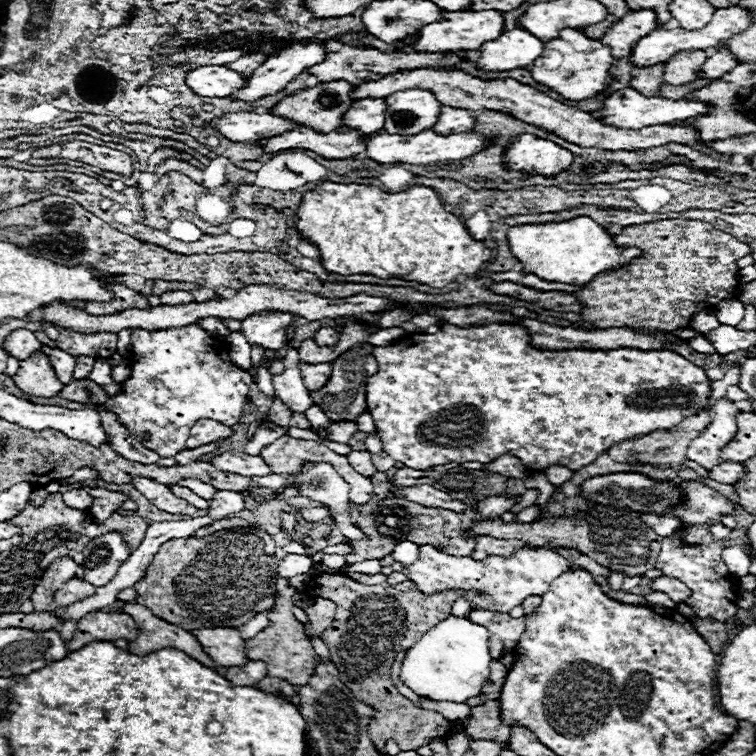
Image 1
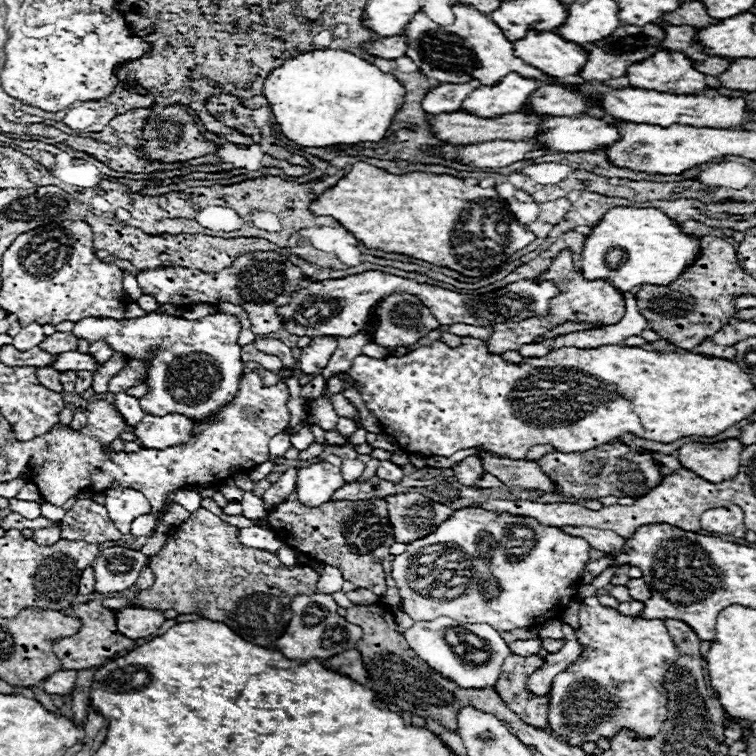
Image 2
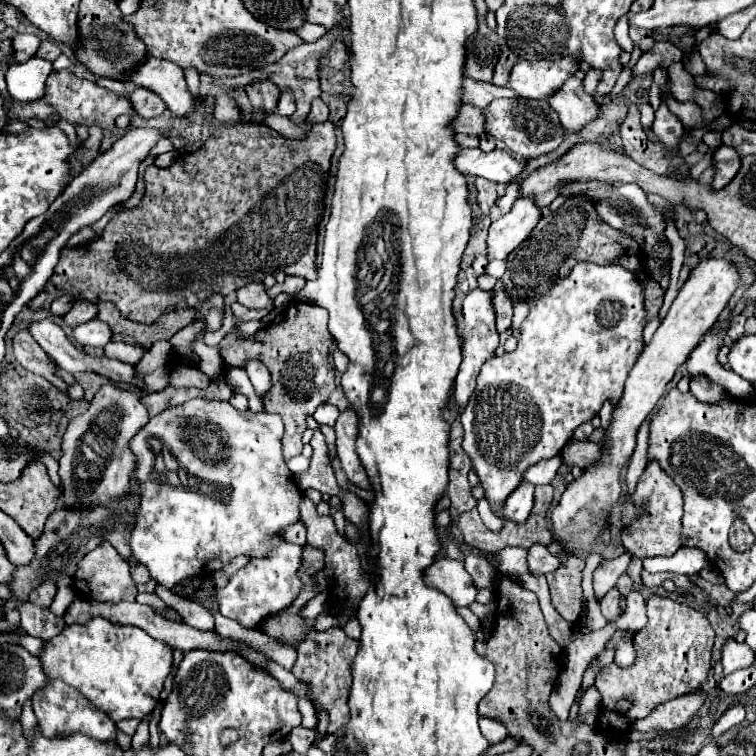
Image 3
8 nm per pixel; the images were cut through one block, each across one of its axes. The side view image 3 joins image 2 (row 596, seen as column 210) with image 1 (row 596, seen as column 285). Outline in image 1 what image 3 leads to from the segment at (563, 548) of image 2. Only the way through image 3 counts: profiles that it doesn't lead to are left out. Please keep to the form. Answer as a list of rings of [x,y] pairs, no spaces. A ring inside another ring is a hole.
[[[420,546],[418,560],[414,564],[404,564],[402,574],[408,580],[416,582],[416,588],[426,594],[438,594],[444,590],[464,590],[464,596],[470,602],[470,608],[482,608],[492,612],[510,612],[514,606],[520,606],[528,596],[544,596],[554,578],[564,574],[570,568],[570,562],[548,548],[520,548],[510,558],[504,556],[486,556],[484,560],[474,560],[470,556],[448,556],[438,552],[434,546]]]

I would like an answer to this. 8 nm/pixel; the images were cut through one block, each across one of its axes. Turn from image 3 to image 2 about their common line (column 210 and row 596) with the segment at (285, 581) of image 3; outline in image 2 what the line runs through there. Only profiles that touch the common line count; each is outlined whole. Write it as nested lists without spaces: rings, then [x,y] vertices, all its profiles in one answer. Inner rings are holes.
[[[588,596],[580,606],[580,628],[576,630],[576,638],[582,646],[580,658],[552,680],[548,692],[548,726],[552,734],[564,738],[564,742],[570,746],[598,742],[600,738],[612,740],[622,728],[630,728],[640,736],[654,738],[668,716],[668,690],[664,688],[664,674],[678,658],[678,648],[668,634],[664,620],[624,616],[616,608],[602,606],[596,596]]]

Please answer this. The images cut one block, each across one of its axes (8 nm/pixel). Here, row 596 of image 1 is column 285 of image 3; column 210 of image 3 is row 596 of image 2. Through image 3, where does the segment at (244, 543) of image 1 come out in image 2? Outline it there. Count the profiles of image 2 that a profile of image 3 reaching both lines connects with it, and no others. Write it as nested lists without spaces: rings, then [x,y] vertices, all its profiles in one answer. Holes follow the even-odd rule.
[[[198,508],[190,514],[186,522],[182,522],[166,540],[164,548],[150,558],[148,564],[156,576],[154,584],[146,590],[140,590],[136,598],[128,602],[132,606],[142,608],[158,608],[158,610],[176,610],[180,614],[200,614],[208,620],[224,622],[232,632],[240,638],[262,646],[272,648],[274,640],[280,638],[292,618],[290,602],[298,594],[314,594],[320,574],[310,566],[304,568],[288,568],[284,566],[276,554],[264,550],[252,550],[238,542],[238,528],[224,522],[216,514],[206,508]]]

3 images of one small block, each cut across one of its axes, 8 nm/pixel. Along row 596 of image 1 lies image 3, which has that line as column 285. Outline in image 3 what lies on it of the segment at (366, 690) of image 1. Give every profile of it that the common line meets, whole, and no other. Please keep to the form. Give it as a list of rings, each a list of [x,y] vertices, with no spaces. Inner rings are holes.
[[[292,302],[286,310],[286,322],[266,326],[256,334],[242,338],[238,330],[232,330],[218,344],[224,364],[232,368],[244,368],[246,360],[260,360],[266,364],[272,380],[272,388],[262,396],[264,410],[278,414],[284,420],[282,454],[292,458],[302,454],[302,432],[306,430],[306,418],[324,404],[334,390],[334,366],[330,360],[332,336],[328,332],[328,312],[316,304]]]

